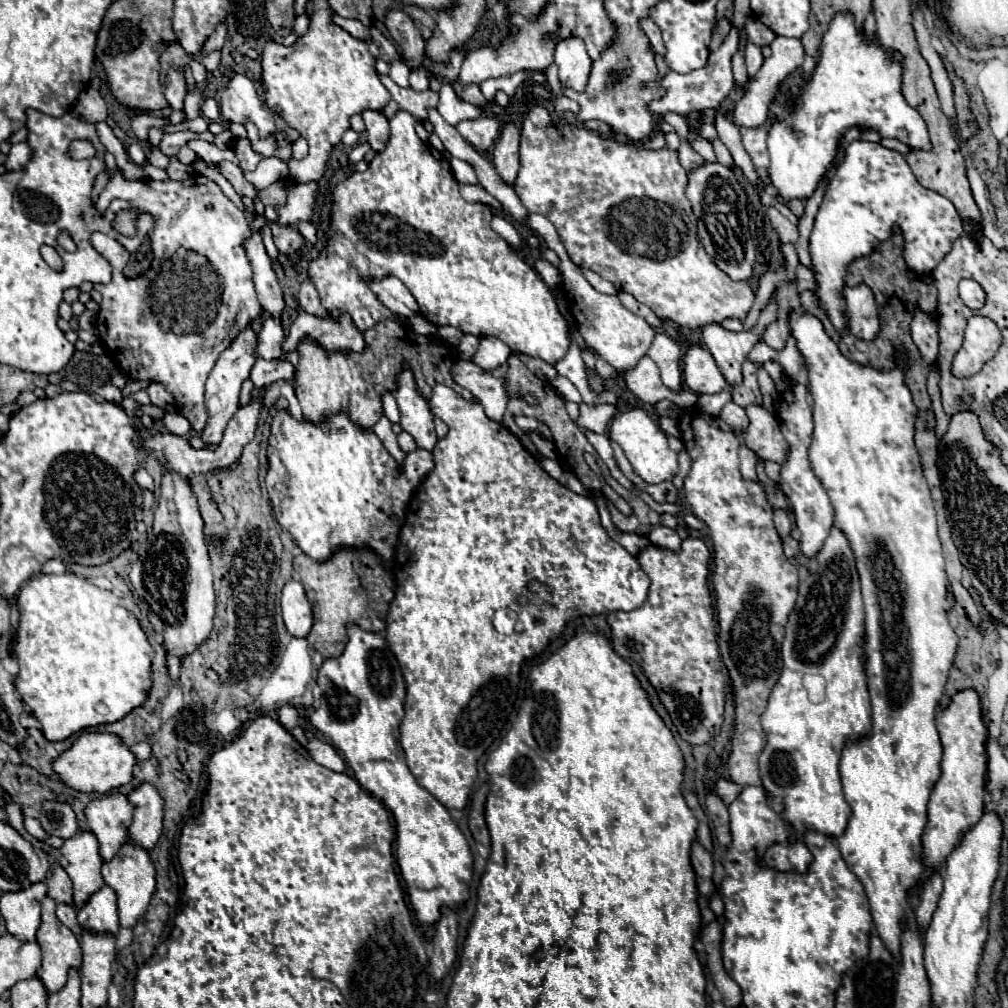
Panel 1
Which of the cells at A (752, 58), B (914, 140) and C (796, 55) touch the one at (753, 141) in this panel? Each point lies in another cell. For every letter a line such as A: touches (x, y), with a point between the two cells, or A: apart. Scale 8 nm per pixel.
A: apart
B: touches (767, 156)
C: touches (753, 127)

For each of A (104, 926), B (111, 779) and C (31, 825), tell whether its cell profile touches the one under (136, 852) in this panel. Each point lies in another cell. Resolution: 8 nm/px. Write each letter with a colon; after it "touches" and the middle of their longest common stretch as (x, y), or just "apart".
A: touches (116, 902)
B: apart
C: apart

